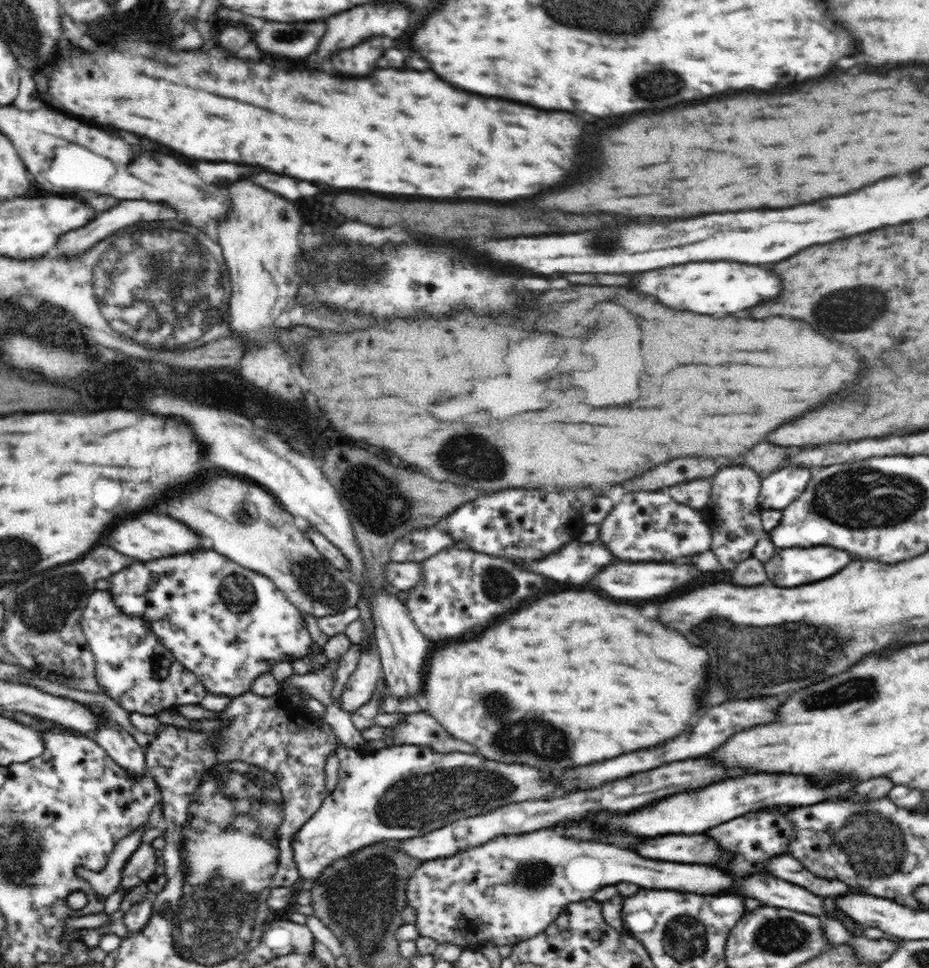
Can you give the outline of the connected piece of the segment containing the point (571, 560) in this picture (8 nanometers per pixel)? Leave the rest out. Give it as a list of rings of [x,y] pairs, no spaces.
[[[578,539],[566,542],[558,552],[536,558],[536,560],[516,560],[516,565],[528,571],[548,576],[558,582],[586,584],[592,582],[596,572],[616,562],[612,551],[604,543],[596,540],[592,543],[582,543]]]

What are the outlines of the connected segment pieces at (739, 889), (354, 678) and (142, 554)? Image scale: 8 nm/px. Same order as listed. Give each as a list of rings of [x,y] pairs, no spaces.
[[[542,828],[536,832],[496,836],[486,844],[460,850],[454,856],[423,861],[414,870],[414,874],[410,876],[411,880],[406,885],[406,899],[408,899],[408,905],[417,912],[414,924],[419,928],[420,936],[434,939],[438,944],[452,942],[456,946],[473,950],[479,950],[487,942],[493,942],[497,947],[515,945],[546,930],[567,904],[592,899],[596,891],[603,887],[628,883],[644,889],[695,892],[696,894],[718,894],[718,892],[734,889],[737,894],[743,894],[745,898],[755,898],[764,906],[785,908],[818,917],[825,916],[822,912],[820,896],[769,873],[734,877],[720,867],[647,859],[638,854],[632,854],[630,850],[616,848],[613,844],[612,846],[592,844],[592,842],[578,844],[574,840],[562,838],[554,830],[558,829]]]
[[[373,647],[363,649],[357,668],[349,677],[341,694],[342,708],[350,714],[356,712],[372,698],[376,683],[381,677],[383,669],[378,650]]]
[[[140,514],[134,518],[120,520],[120,524],[116,524],[112,532],[106,536],[106,544],[110,544],[112,548],[116,548],[118,552],[126,554],[132,560],[143,562],[174,556],[174,554],[188,554],[207,546],[205,540],[198,538],[196,532],[192,532],[186,524],[158,514]]]

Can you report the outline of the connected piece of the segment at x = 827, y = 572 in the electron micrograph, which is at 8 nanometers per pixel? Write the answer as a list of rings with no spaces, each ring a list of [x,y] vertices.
[[[812,546],[812,548],[778,548],[775,547],[774,554],[768,562],[764,563],[764,568],[768,572],[768,584],[776,586],[802,586],[824,580],[828,576],[834,576],[838,570],[846,568],[853,561],[850,553],[845,550],[829,546]]]

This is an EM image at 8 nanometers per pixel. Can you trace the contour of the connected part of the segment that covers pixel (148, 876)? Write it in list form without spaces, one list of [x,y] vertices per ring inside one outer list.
[[[142,843],[134,854],[130,856],[122,870],[121,889],[132,890],[143,883],[150,883],[156,879],[156,868],[158,868],[157,857],[159,855],[150,843]]]

